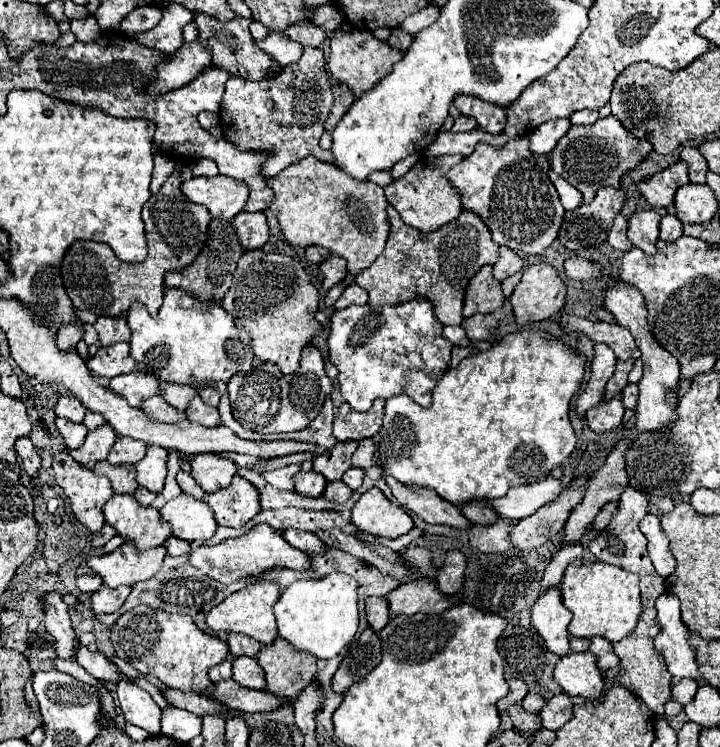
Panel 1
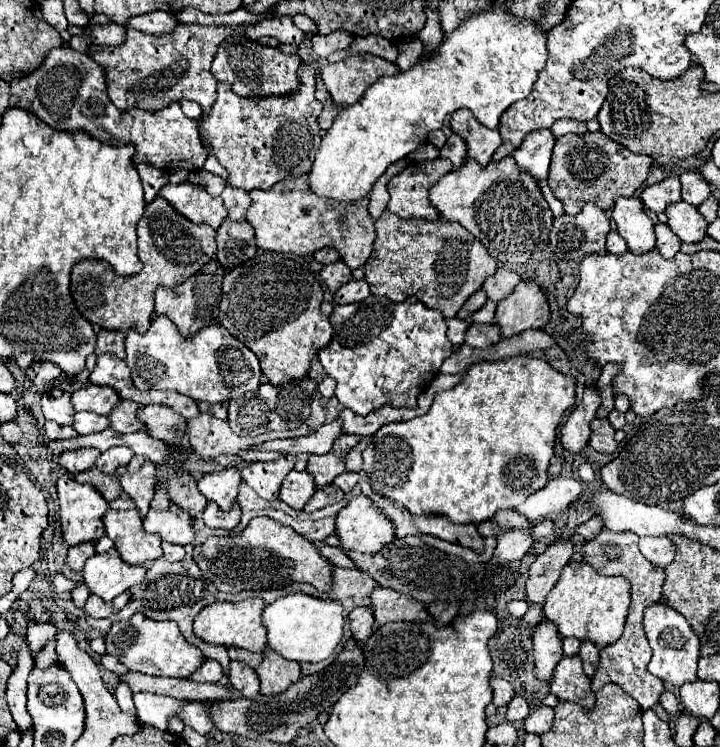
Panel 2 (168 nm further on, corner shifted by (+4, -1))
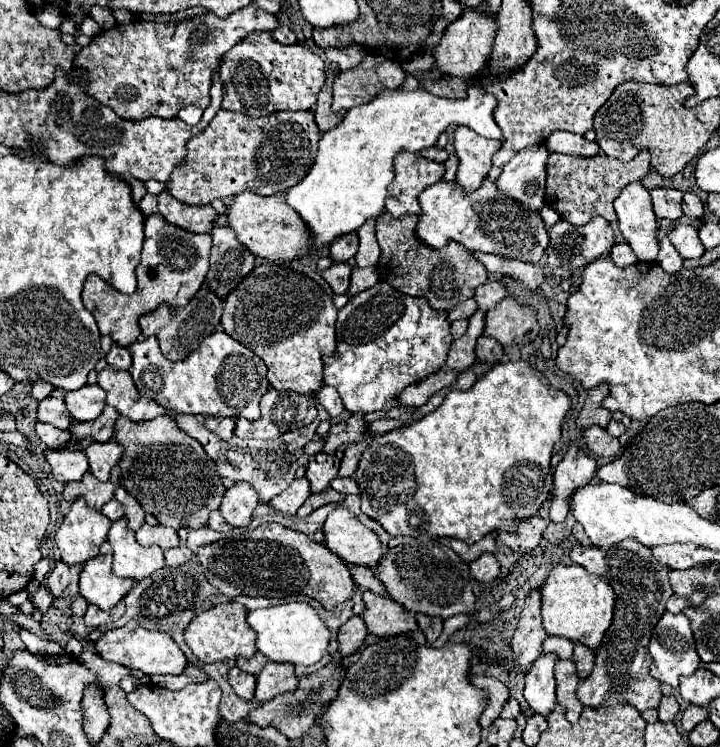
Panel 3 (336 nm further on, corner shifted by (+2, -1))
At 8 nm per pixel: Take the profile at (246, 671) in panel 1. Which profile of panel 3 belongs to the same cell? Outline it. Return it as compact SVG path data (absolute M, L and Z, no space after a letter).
M232 667L228 673L228 683L234 689L234 693L246 701L254 699L254 687L256 687L256 677L244 673L238 667Z

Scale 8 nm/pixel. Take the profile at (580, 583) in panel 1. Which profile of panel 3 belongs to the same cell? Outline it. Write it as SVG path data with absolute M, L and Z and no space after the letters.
M560 563L544 577L542 593L542 619L548 635L578 641L590 649L596 649L612 623L614 593L604 577L588 575L578 563Z

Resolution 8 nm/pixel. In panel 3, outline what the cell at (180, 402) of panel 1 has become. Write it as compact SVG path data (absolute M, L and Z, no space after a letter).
M160 415L144 423L132 423L118 417L114 441L124 447L118 463L122 487L136 497L142 509L148 515L154 515L160 525L172 529L200 529L206 525L210 511L220 507L226 487L222 485L214 461L196 439L178 429L172 417Z

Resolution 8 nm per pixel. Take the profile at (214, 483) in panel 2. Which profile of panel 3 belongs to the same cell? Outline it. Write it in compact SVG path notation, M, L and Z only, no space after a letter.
M234 483L234 487L226 489L220 515L232 527L248 527L252 521L252 511L258 507L260 499L256 491L248 483Z

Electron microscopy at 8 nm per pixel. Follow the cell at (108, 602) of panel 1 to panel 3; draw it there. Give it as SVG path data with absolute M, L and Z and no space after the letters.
M120 601L114 609L110 609L110 611L96 609L96 605L88 605L88 611L86 611L86 615L84 615L84 623L86 623L88 627L92 627L92 629L98 629L98 627L104 625L104 623L112 623L112 621L120 619L122 613L124 613L124 603L122 603L122 601Z

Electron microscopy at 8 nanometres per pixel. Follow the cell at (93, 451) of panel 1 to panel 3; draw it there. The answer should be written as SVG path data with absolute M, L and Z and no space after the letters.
M72 449L46 451L46 461L50 465L52 477L60 483L80 481L80 477L88 471L88 459L84 451L72 451Z

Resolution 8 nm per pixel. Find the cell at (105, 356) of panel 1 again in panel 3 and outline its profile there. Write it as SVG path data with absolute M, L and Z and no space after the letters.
M106 367L98 373L98 385L106 391L106 405L112 405L122 417L140 423L168 413L164 407L156 405L152 399L138 395L128 371L116 371Z

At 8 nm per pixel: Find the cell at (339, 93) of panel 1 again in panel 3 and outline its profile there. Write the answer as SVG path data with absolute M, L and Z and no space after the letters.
M324 87L318 93L318 101L314 107L314 121L322 133L330 131L332 127L336 127L344 119L344 113L332 113L330 105L332 105L332 91L328 87Z

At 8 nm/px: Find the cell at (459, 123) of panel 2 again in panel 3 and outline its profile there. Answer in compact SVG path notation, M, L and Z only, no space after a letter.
M458 127L454 135L456 155L460 159L456 183L464 193L476 191L492 167L492 155L500 149L500 141L484 139L468 127Z

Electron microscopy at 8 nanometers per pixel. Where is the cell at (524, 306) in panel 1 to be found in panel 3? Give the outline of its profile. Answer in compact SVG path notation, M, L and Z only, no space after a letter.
M512 297L486 311L484 335L494 337L500 345L524 345L538 335L538 323L530 307L520 307Z

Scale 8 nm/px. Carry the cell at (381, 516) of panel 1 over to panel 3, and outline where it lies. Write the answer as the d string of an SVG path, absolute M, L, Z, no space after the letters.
M340 507L324 523L324 545L344 563L374 567L380 559L380 539L354 513Z

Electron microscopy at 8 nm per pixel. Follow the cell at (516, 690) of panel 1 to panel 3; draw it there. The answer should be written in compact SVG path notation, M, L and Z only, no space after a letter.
M472 677L470 679L470 683L474 685L474 687L478 687L478 689L484 689L486 693L488 693L488 705L486 705L486 709L484 709L484 713L480 715L480 719L478 719L478 725L482 727L482 729L486 729L486 727L490 727L492 725L492 721L500 715L500 711L502 711L502 707L504 707L504 703L508 701L508 689L506 689L506 685L502 683L502 681L498 681L498 679L494 679L494 677Z

